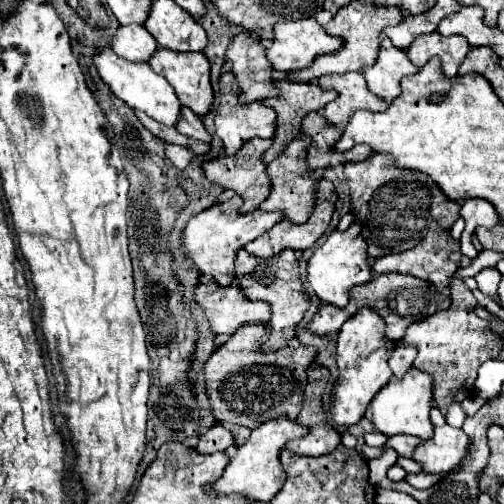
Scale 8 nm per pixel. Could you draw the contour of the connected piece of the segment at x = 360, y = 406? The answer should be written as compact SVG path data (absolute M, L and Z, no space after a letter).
M363 308L357 312L357 316L349 318L339 336L337 336L337 366L339 366L339 380L333 394L333 406L331 416L333 422L339 426L353 426L357 424L373 396L389 382L391 370L387 366L387 360L395 348L393 342L383 340L385 324L381 316L369 308Z

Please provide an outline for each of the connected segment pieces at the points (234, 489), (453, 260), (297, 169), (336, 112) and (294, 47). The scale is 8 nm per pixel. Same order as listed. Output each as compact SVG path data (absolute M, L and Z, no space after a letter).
M281 418L281 420L269 420L261 424L259 428L251 430L249 440L237 448L237 454L229 460L223 476L213 484L213 490L217 494L241 494L249 502L269 502L283 486L285 472L279 464L279 452L281 448L293 440L305 436L307 428L295 424L293 420Z
M433 224L433 228L429 228L427 236L411 250L403 252L403 254L389 254L389 256L381 256L377 260L373 260L371 270L373 274L387 274L387 272L399 272L399 274L409 274L421 280L431 282L441 294L449 296L449 278L453 276L453 272L459 266L459 242L453 242L449 238L449 232L443 228L437 228L437 224Z
M297 136L281 156L277 156L271 164L267 164L267 176L271 178L271 196L259 204L259 210L283 212L283 218L291 224L303 224L313 210L313 194L317 188L317 180L313 180L313 172L307 168L305 162L305 148L309 146L309 138Z
M349 72L349 74L327 74L317 80L317 84L323 90L335 90L339 96L329 102L323 108L323 116L329 124L335 124L343 128L349 120L349 116L355 110L371 110L371 112L383 112L389 104L381 98L377 98L369 88L365 86L365 78L361 72Z
M303 18L297 22L277 22L273 28L275 36L273 42L267 48L267 60L273 70L279 72L293 72L309 66L317 54L329 54L341 48L341 40L335 36L329 36L315 18Z

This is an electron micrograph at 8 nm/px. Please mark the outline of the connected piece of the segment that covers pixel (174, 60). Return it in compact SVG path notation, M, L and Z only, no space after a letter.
M157 48L157 52L153 52L153 56L149 58L149 66L165 76L169 80L169 84L175 88L177 98L183 106L189 106L193 112L197 112L199 116L207 114L213 102L213 90L211 90L211 82L209 82L209 60L205 58L203 52L173 52L169 48Z

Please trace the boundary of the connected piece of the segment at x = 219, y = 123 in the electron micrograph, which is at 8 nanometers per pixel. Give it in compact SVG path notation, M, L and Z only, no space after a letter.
M221 92L221 104L215 114L215 134L223 140L223 152L225 156L233 156L247 140L259 136L259 138L271 138L275 130L275 110L263 106L261 102L251 102L241 106L237 102L237 94L233 96L231 92Z

